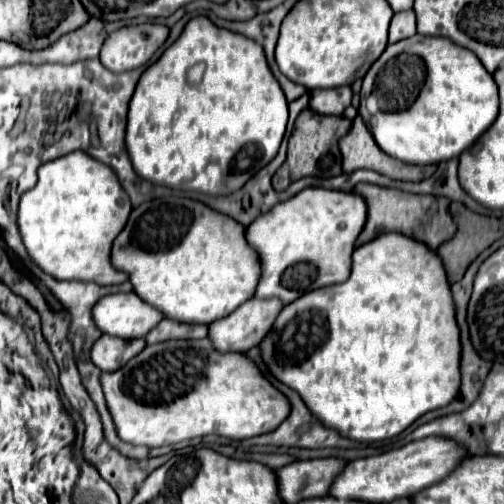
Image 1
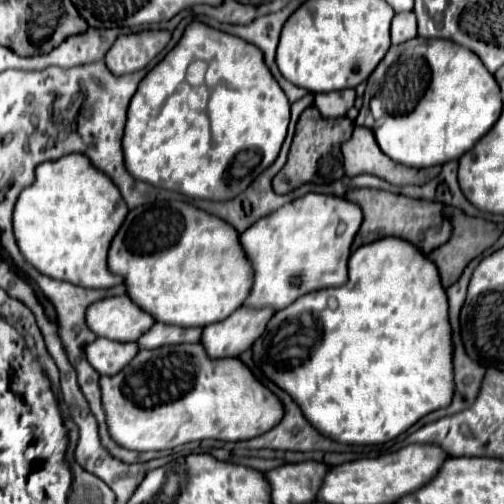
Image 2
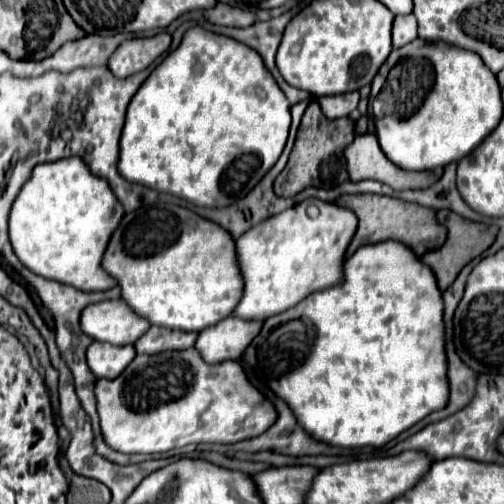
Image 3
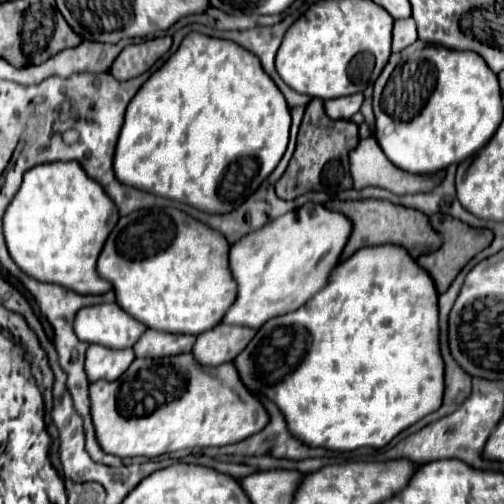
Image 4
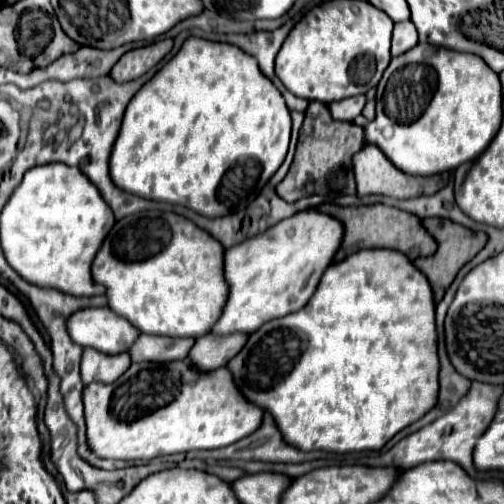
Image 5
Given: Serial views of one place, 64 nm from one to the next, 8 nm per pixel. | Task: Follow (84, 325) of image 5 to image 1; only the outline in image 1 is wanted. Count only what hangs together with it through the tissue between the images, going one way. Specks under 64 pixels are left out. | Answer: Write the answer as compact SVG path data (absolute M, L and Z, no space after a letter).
M130 292L100 298L92 308L92 320L100 332L122 340L132 340L146 336L150 328L162 320L162 316Z

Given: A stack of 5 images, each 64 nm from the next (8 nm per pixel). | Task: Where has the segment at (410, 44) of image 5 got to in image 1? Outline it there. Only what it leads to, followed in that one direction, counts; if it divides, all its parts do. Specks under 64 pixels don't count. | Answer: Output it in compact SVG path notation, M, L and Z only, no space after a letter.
M406 10L406 12L398 12L394 14L392 22L390 22L390 42L398 42L404 38L410 38L416 34L416 16L414 10Z

